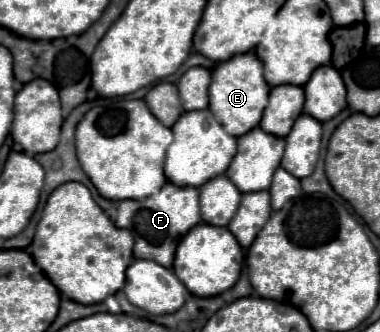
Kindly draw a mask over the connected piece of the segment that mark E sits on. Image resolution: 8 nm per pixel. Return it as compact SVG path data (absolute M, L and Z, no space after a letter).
M239 53L227 61L215 65L211 73L209 85L209 109L215 113L215 119L227 129L231 135L243 135L259 125L259 117L267 107L267 93L269 85L263 77L263 63L255 53Z

